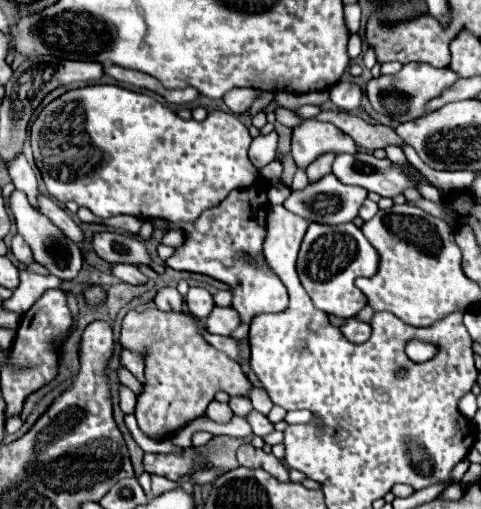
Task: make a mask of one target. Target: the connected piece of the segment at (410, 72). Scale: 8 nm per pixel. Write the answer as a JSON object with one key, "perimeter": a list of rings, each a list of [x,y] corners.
{"perimeter":[[[406,63],[398,73],[394,75],[380,75],[370,79],[370,83],[366,85],[366,93],[368,99],[372,103],[372,107],[382,113],[392,117],[394,121],[414,121],[418,117],[422,117],[426,113],[426,107],[432,99],[440,97],[444,89],[452,87],[458,81],[458,73],[452,67],[432,67],[428,63]]]}

